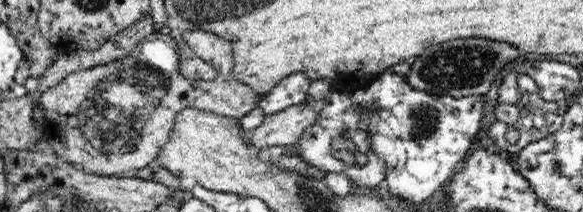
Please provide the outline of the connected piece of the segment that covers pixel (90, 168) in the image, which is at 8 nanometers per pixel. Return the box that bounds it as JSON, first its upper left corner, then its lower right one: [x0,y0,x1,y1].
[40,30,262,177]

